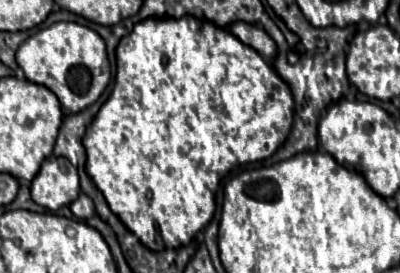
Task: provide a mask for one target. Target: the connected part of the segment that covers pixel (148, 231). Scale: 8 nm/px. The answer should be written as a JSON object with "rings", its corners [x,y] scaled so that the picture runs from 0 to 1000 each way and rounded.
{"rings":[[[455,59],[455,66],[370,66],[335,95],[335,110],[310,132],[290,176],[290,300],[275,359],[255,381],[230,454],[215,469],[215,491],[205,505],[205,527],[215,542],[215,630],[245,681],[245,696],[260,711],[275,769],[300,799],[300,813],[375,916],[400,923],[415,908],[450,908],[475,894],[475,879],[515,835],[535,784],[535,718],[545,696],[550,659],[600,601],[650,593],[675,579],[720,505],[725,462],[730,462],[730,396],[735,366],[725,359],[725,322],[705,286],[695,286],[695,264],[625,168],[610,168],[575,110],[545,103],[520,73],[495,73],[485,59]]]}

